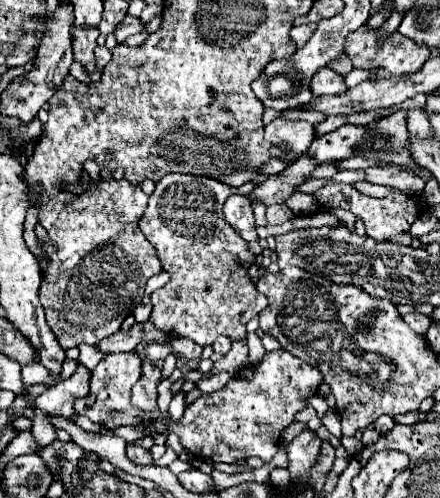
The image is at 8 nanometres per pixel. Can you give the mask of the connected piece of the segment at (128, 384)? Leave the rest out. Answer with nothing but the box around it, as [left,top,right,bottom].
[74,353,160,429]

